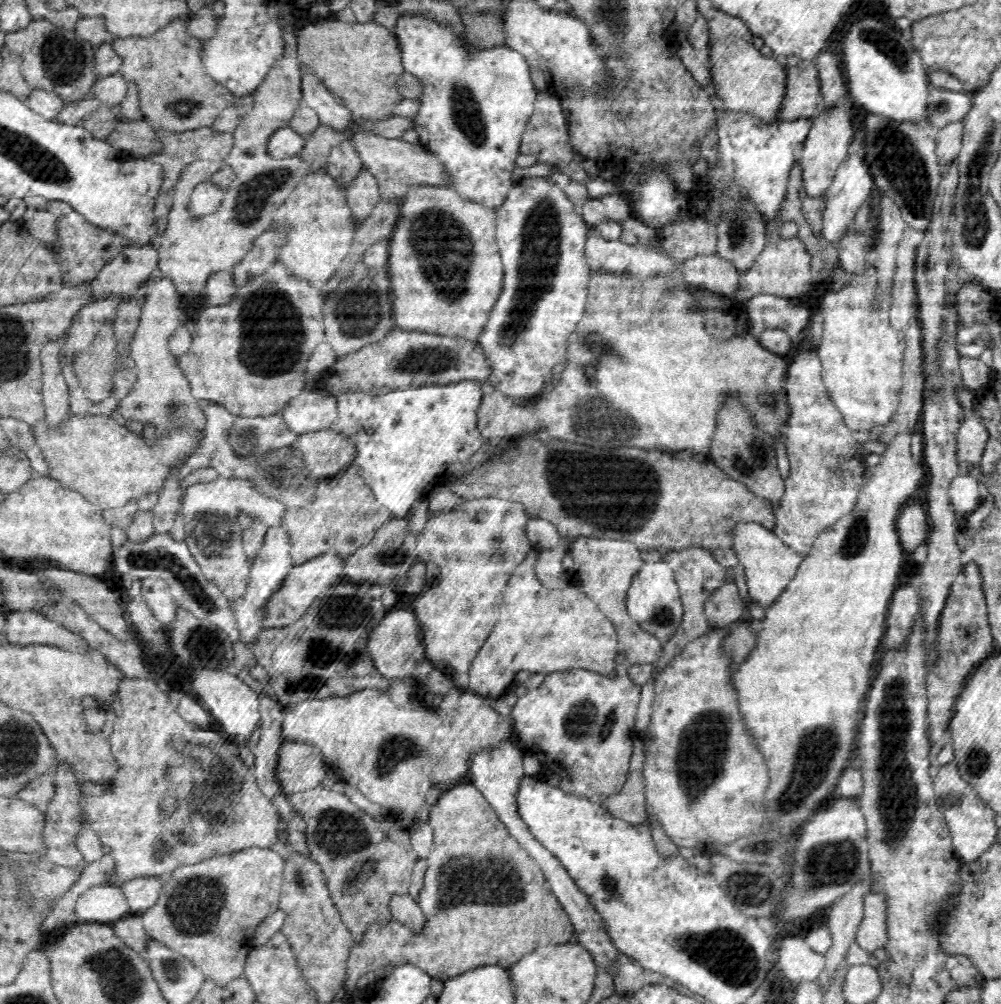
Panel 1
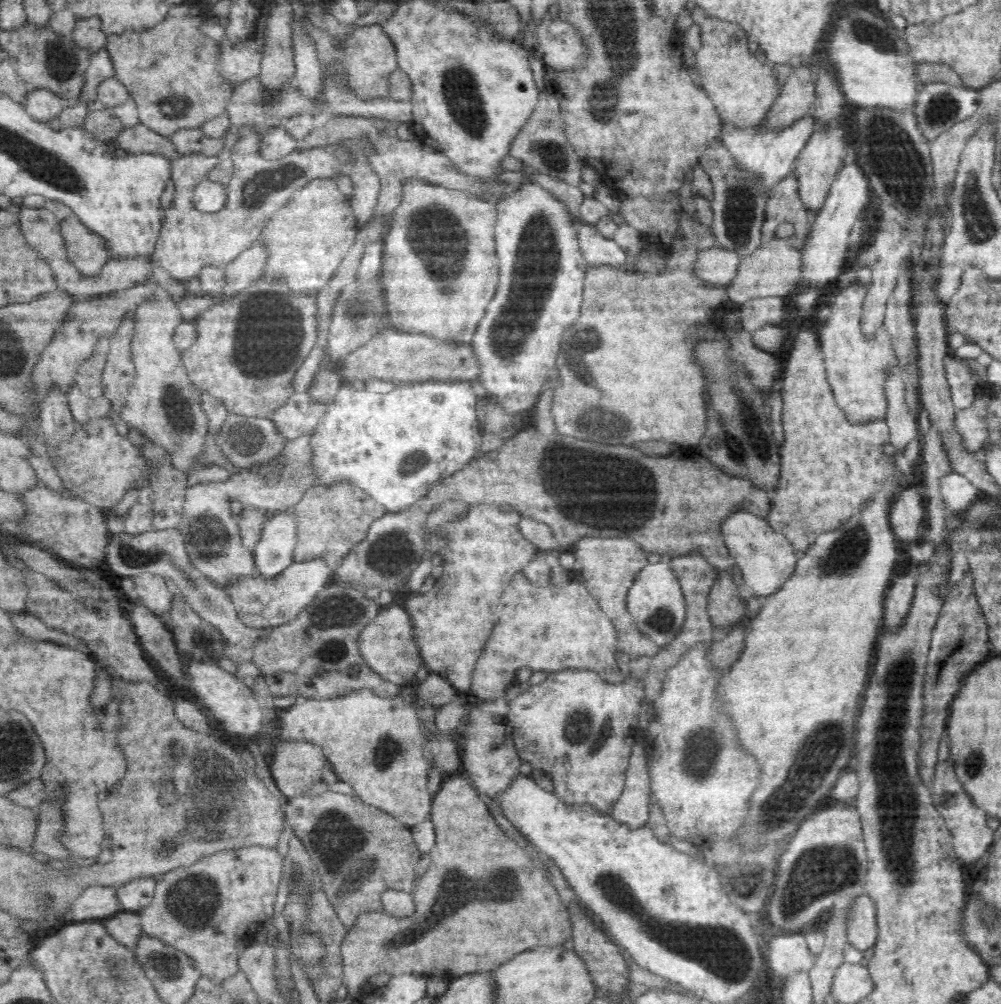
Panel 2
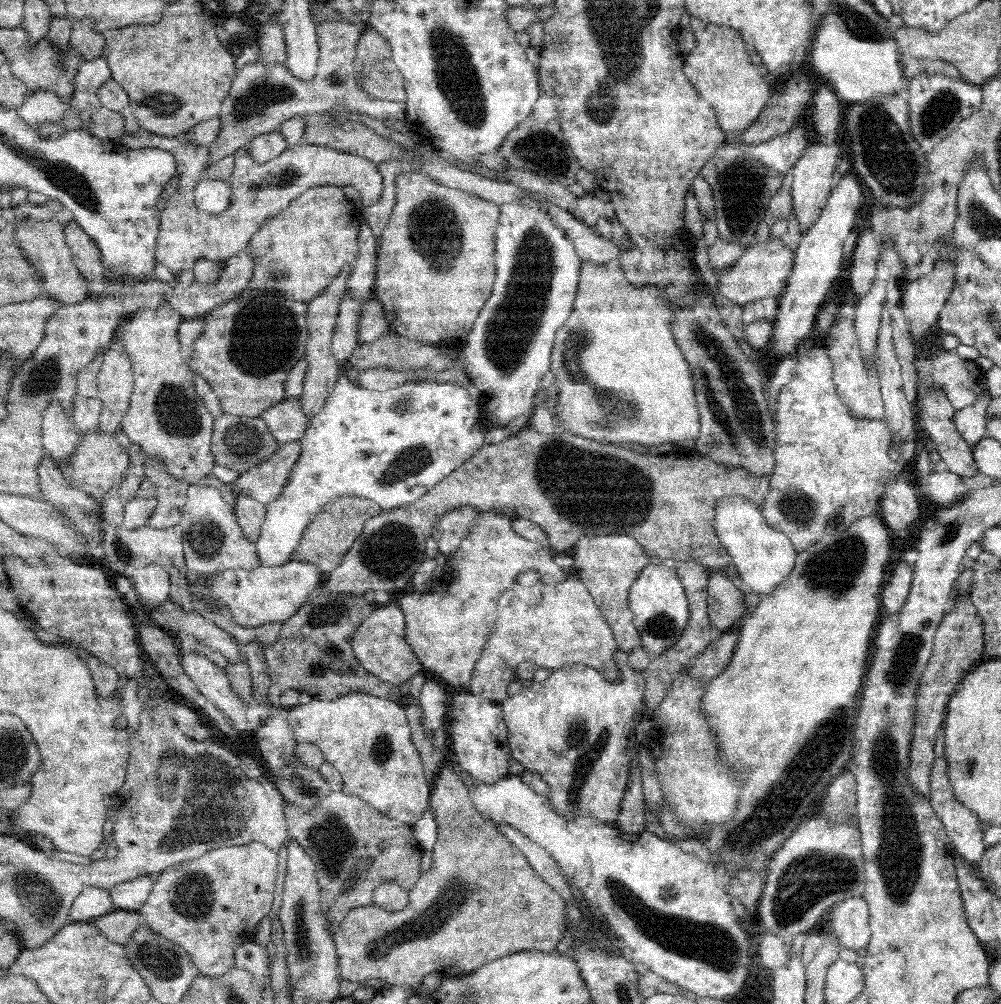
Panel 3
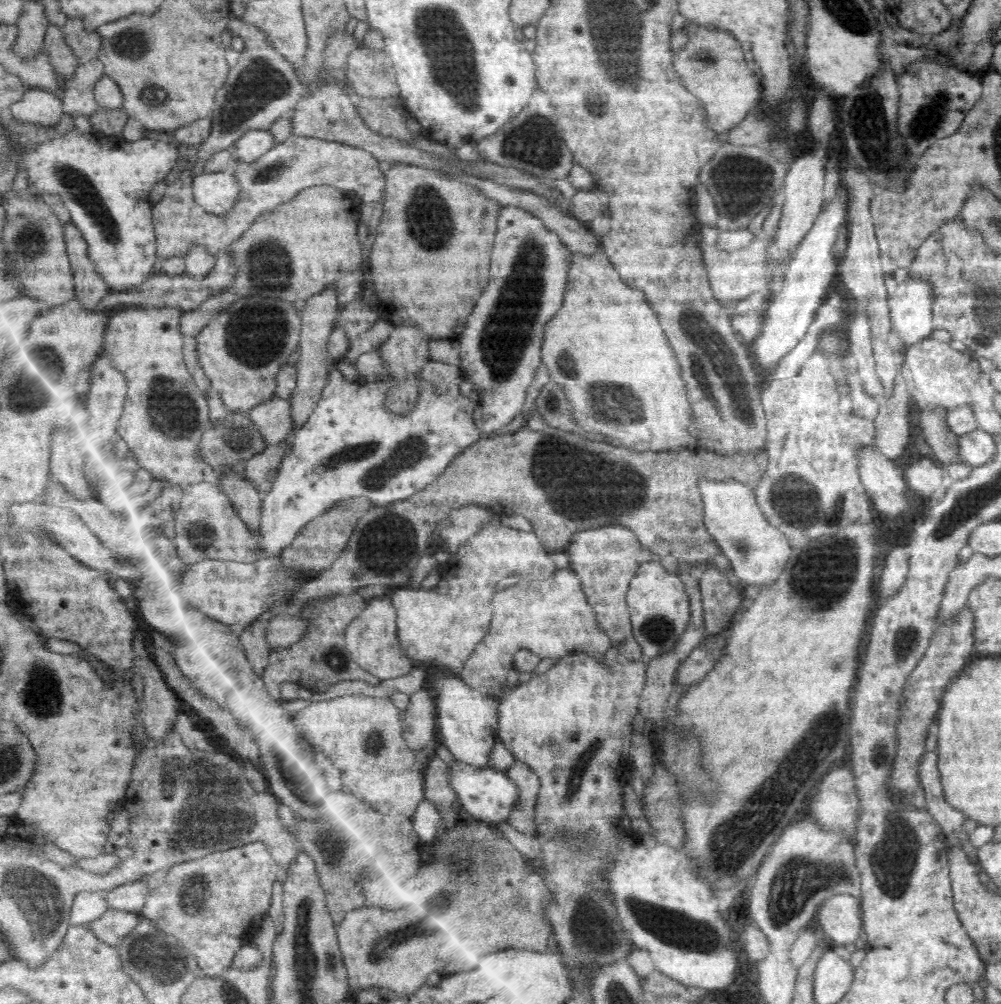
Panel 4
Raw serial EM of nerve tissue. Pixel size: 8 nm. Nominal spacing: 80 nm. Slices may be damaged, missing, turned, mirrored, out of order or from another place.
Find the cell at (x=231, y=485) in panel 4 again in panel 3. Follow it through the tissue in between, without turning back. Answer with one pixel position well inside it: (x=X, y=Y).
(x=250, y=514)

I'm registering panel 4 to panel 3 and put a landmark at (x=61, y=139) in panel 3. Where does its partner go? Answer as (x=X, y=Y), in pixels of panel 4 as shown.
(x=58, y=135)

